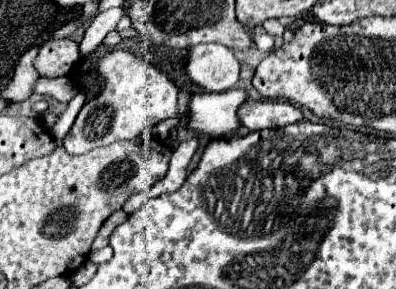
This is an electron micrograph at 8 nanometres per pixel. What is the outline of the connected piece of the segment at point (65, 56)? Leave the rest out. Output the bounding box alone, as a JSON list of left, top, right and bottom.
[35,39,79,77]

